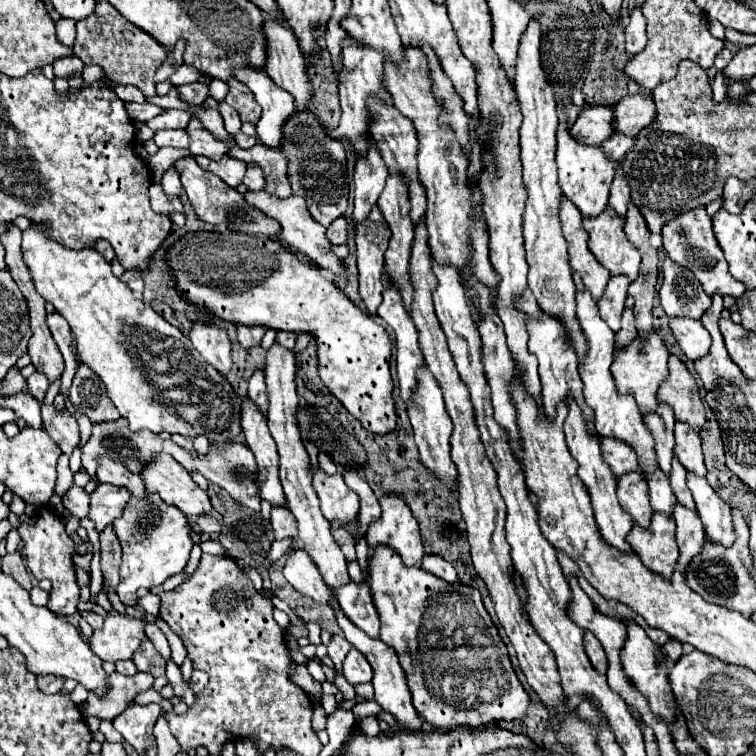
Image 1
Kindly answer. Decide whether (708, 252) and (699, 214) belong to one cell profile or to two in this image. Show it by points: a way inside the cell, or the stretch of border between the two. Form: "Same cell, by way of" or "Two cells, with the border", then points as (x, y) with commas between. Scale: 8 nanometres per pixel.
Same cell, by way of (709, 242)

